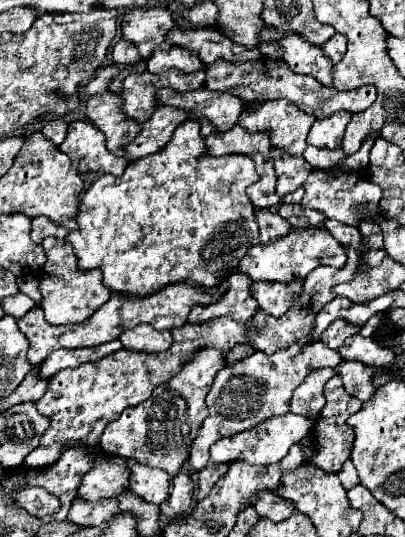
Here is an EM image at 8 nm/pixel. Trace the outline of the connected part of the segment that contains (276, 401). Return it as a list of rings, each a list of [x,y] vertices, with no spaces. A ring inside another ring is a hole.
[[[315,341],[305,345],[295,343],[295,347],[289,347],[287,351],[277,351],[275,355],[259,355],[257,351],[235,365],[225,365],[219,371],[219,375],[215,375],[215,381],[207,395],[209,417],[203,421],[203,427],[199,429],[191,445],[189,467],[193,471],[203,469],[209,461],[209,447],[215,441],[251,429],[257,423],[267,421],[269,417],[287,413],[295,387],[299,387],[299,383],[303,383],[303,379],[311,371],[321,367],[331,367],[331,365],[337,367],[339,363],[341,363],[341,355],[337,351],[329,349],[321,341]]]

